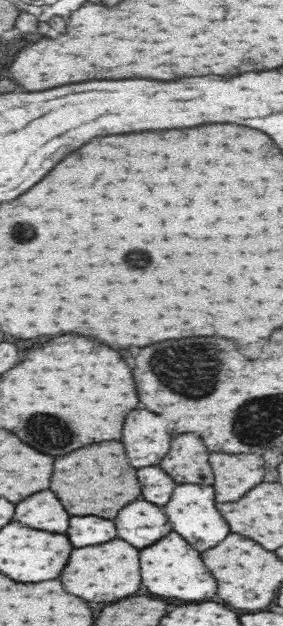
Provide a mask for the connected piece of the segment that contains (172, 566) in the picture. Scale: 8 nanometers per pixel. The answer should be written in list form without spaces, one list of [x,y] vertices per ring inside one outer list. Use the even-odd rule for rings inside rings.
[[[174,531],[160,539],[158,543],[140,551],[140,569],[142,583],[152,595],[178,601],[204,601],[212,599],[216,593],[214,577],[210,575],[210,571],[206,571],[198,551],[194,551],[180,535],[174,535]]]

